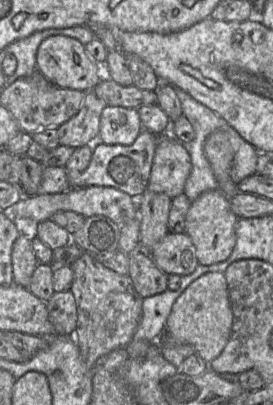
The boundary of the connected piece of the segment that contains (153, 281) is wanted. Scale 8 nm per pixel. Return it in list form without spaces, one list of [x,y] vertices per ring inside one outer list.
[[[143,249],[129,254],[129,276],[136,291],[143,298],[160,294],[168,289],[168,275]]]

